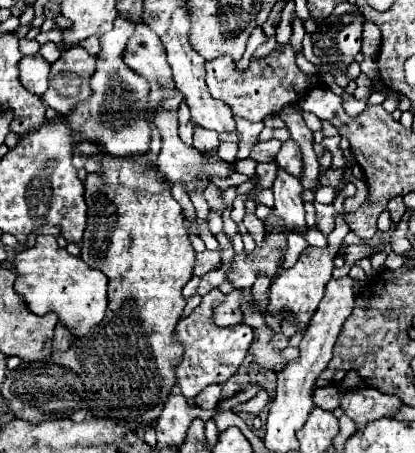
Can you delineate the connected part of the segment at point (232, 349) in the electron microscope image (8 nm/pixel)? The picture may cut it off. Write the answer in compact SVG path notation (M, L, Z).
M212 289L210 293L202 297L202 303L192 311L192 315L182 319L176 327L176 339L184 345L184 359L176 367L176 375L178 375L180 393L186 399L196 397L204 387L212 383L222 385L224 381L228 381L238 371L244 357L248 355L248 345L254 339L254 331L250 327L244 327L244 325L216 327L214 325L212 313L222 299L224 299L224 293L220 293L218 289Z

